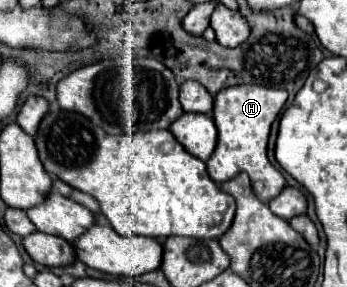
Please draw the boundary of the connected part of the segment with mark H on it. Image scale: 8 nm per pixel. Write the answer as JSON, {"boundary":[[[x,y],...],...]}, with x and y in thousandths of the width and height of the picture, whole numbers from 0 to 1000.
{"boundary":[[[677,296],[631,317],[614,345],[614,422],[625,443],[625,512],[597,561],[597,603],[620,638],[648,638],[695,596],[712,596],[735,679],[769,707],[821,652],[816,610],[769,554],[769,484],[781,429],[810,394],[827,324],[810,303]]]}

